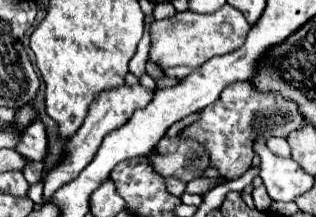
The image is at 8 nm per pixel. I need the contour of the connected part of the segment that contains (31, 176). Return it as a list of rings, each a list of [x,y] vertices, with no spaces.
[[[28,161],[28,169],[24,169],[24,177],[28,183],[38,183],[44,175],[44,165],[40,161]]]

